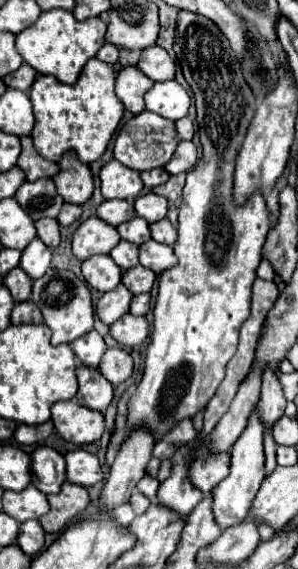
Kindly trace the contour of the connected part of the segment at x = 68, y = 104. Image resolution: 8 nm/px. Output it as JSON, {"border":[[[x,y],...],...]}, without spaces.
{"border":[[[99,59],[87,61],[83,73],[73,85],[59,83],[53,75],[39,75],[29,97],[35,115],[35,129],[31,133],[35,149],[41,157],[55,163],[69,149],[77,151],[79,161],[85,165],[97,161],[105,153],[125,111],[115,95],[115,71]]]}

